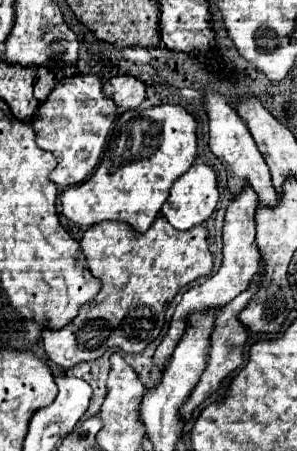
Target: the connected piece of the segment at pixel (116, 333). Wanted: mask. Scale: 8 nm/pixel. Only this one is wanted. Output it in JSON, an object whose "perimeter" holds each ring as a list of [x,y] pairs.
{"perimeter":[[[159,216],[143,234],[133,232],[127,224],[95,224],[85,230],[81,250],[87,256],[91,274],[101,280],[101,290],[93,302],[79,308],[79,314],[67,326],[59,330],[45,328],[41,334],[47,356],[63,368],[97,360],[109,348],[121,348],[127,354],[143,352],[159,338],[165,308],[175,294],[189,282],[207,276],[213,270],[205,226],[181,232],[175,230],[165,216]]]}

